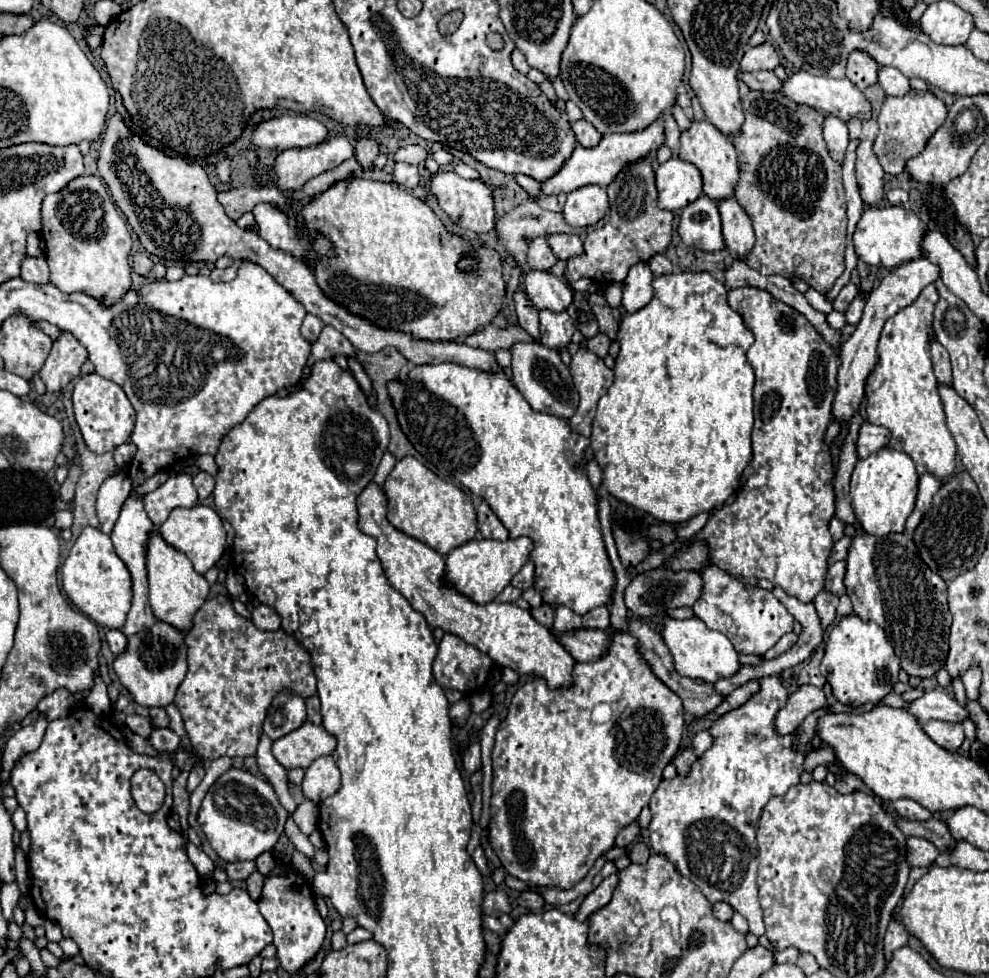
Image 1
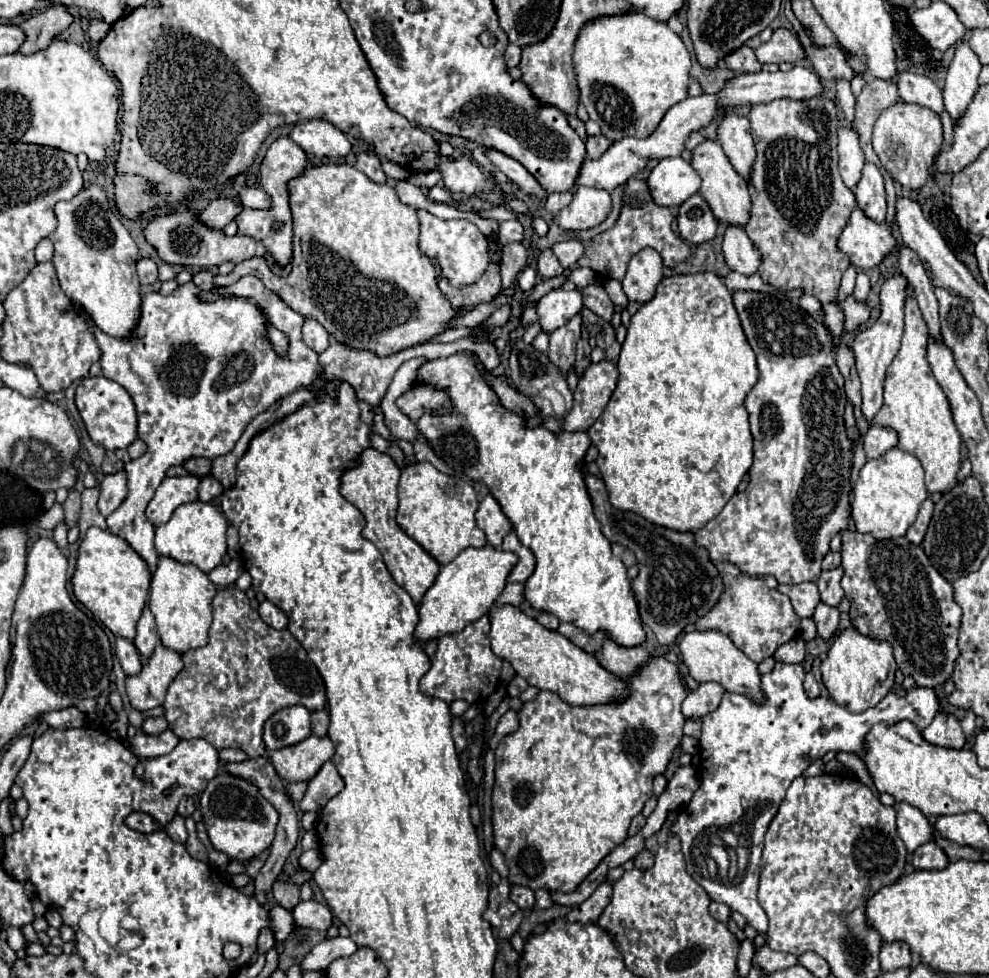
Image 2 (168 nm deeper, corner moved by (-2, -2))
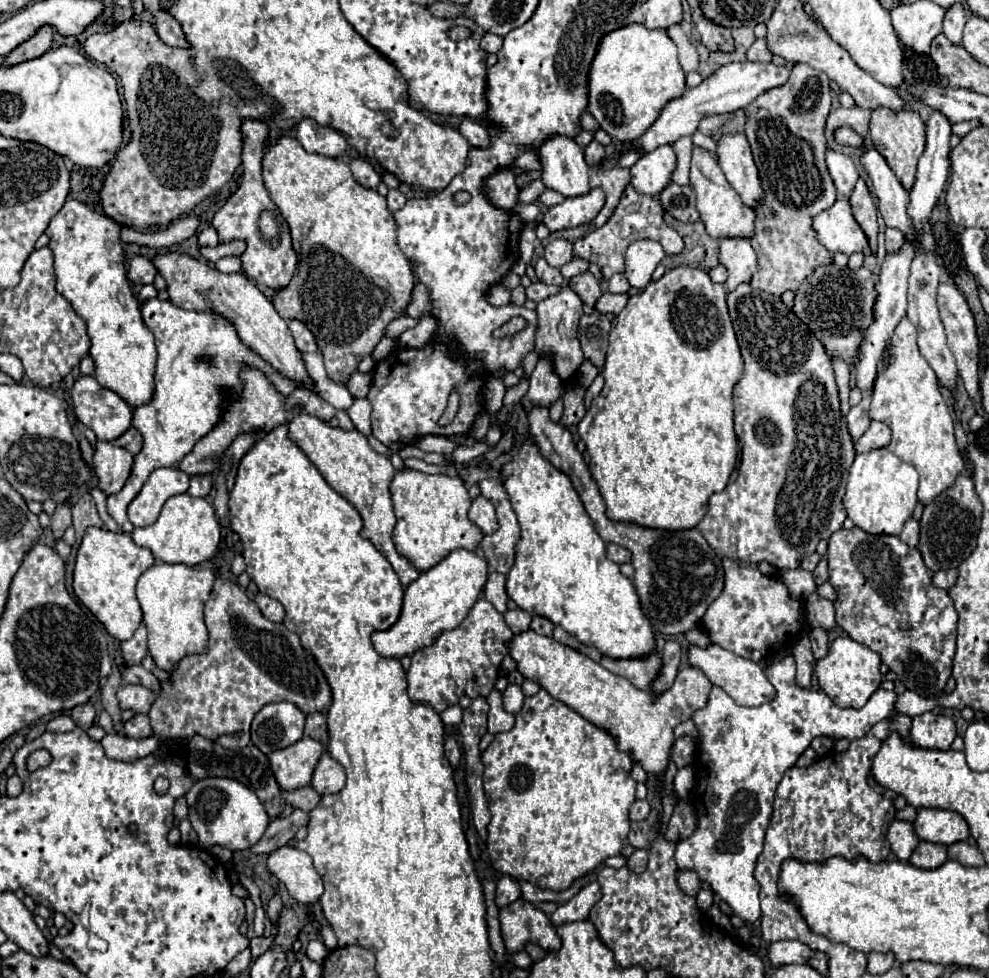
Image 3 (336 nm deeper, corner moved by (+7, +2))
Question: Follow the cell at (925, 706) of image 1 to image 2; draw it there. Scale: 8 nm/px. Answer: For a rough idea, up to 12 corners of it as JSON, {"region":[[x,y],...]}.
{"region":[[800,664],[702,718],[700,788],[674,818],[686,872],[764,934],[764,832],[826,752],[942,702],[912,688],[854,714]]}

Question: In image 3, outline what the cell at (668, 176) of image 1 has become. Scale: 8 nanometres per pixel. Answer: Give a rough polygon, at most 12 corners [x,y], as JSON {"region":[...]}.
{"region":[[671,146],[643,154],[631,168],[631,186],[659,194],[677,160]]}

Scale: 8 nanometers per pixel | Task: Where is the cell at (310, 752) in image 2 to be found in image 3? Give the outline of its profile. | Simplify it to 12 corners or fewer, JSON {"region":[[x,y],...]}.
{"region":[[313,738],[275,750],[269,764],[281,790],[311,784],[323,744]]}

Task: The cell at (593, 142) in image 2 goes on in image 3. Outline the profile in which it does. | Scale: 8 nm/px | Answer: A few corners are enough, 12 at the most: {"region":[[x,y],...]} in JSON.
{"region":[[597,140],[585,148],[585,162],[591,168],[601,164],[605,148]]}

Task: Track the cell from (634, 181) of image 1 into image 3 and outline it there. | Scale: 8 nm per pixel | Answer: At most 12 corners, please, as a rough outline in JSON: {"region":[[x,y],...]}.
{"region":[[629,184],[605,226],[575,242],[605,282],[623,272],[627,246],[659,240],[667,254],[683,238],[663,222],[659,200]]}

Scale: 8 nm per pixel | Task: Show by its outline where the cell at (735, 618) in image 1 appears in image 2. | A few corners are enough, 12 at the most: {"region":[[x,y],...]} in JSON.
{"region":[[718,562],[724,590],[698,630],[754,662],[796,638],[788,596]]}

